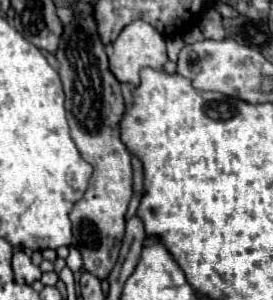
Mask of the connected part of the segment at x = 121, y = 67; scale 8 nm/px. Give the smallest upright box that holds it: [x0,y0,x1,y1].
[110,19,168,85]

